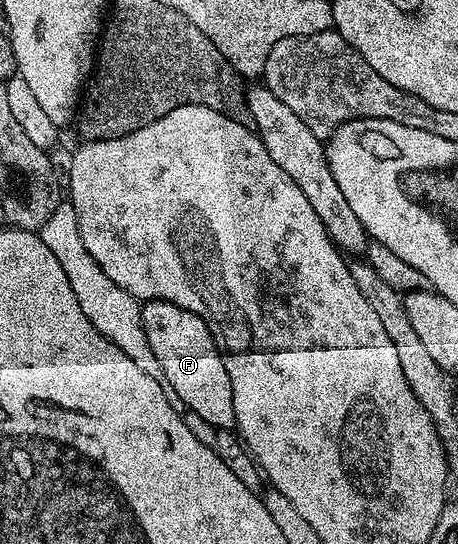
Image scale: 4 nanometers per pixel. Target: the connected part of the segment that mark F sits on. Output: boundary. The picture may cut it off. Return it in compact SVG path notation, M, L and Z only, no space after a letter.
M150 299L141 306L140 324L146 341L150 341L151 352L162 367L167 390L178 403L180 398L179 406L189 407L202 422L212 427L235 428L230 373L226 373L226 365L218 353L218 345L214 345L206 321L202 321L198 313L190 313L190 309L182 309L170 301Z

